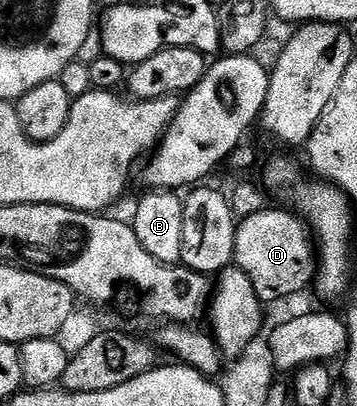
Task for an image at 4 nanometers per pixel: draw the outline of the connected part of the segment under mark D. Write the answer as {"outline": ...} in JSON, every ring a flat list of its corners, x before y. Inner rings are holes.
{"outline":[[265,209,252,213,237,224,234,232,234,262,246,276,245,282,254,288,263,304,278,303,298,295,316,279,316,259,307,228,293,210]]}

